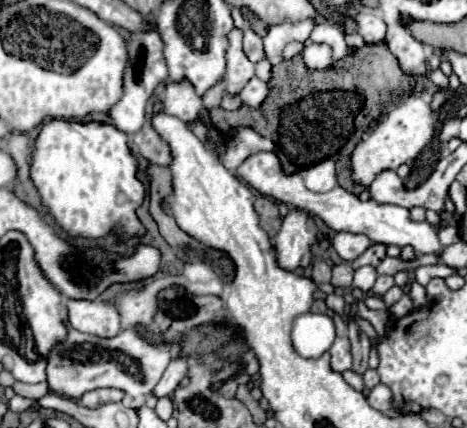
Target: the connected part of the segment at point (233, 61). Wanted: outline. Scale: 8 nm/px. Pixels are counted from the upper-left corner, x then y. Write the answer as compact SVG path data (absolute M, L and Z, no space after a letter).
M233 28L227 34L229 48L227 48L227 72L225 72L225 82L227 82L227 92L229 94L239 94L243 86L249 82L249 78L255 74L255 64L247 60L241 48L243 40L243 30Z

